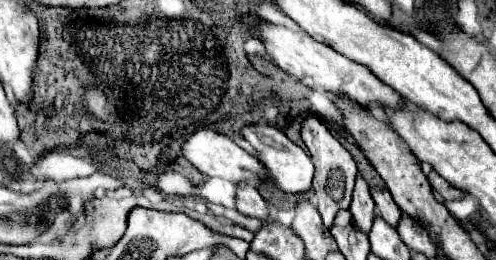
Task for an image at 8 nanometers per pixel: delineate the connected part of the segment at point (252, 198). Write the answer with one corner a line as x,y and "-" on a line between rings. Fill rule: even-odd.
238,185
238,211
246,217
256,217
260,221
272,221
270,211
262,195
252,185

